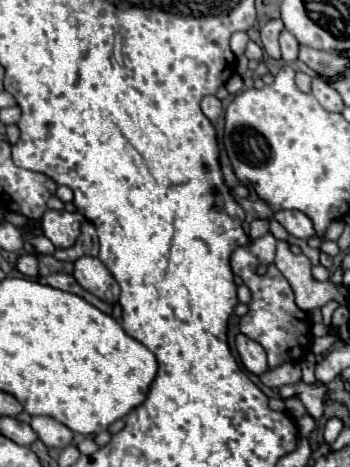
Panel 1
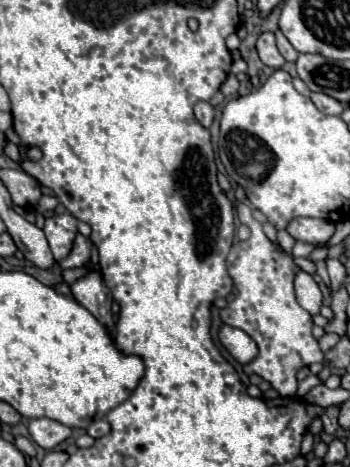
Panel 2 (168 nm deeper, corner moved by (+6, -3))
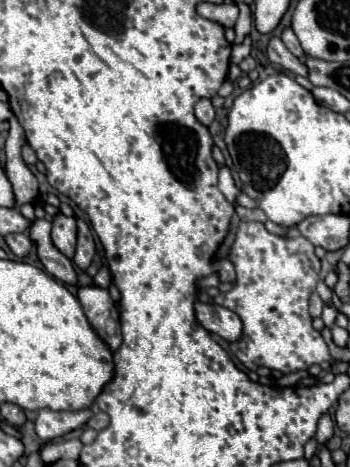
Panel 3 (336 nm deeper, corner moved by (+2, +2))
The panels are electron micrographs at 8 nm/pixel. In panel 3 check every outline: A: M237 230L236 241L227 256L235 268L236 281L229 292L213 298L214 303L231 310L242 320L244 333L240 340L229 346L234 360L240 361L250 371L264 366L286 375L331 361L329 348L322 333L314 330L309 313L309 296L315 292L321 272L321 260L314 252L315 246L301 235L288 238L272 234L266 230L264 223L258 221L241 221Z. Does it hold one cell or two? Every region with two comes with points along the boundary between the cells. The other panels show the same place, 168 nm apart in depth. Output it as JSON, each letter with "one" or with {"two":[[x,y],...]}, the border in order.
{"A":"one"}

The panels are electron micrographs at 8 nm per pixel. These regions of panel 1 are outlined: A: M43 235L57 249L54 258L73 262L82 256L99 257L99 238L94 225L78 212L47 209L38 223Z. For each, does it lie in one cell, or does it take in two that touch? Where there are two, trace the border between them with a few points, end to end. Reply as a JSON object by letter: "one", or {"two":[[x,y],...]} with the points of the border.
{"A":{"two":[[85,219],[80,223],[79,234],[75,241],[68,247],[57,249]]}}

